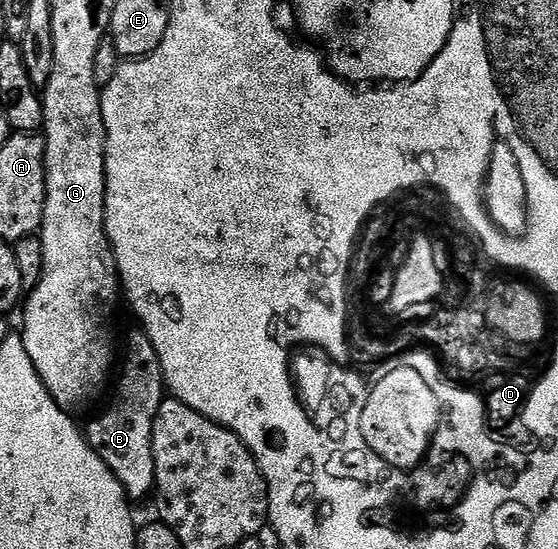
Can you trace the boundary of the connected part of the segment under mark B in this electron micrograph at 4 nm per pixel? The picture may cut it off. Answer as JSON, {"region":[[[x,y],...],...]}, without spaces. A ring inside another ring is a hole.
{"region":[[[142,331],[127,337],[127,358],[123,361],[123,374],[115,389],[111,406],[100,417],[85,425],[87,442],[93,451],[117,475],[121,487],[132,502],[142,497],[150,498],[155,488],[155,464],[153,463],[153,423],[157,411],[165,400],[165,382],[161,371],[161,359],[147,334]]]}

